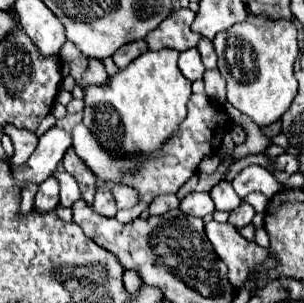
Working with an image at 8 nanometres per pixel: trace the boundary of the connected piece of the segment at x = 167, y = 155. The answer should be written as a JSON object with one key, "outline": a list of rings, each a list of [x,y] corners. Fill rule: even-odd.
{"outline":[[[191,94],[193,98],[187,102],[187,118],[183,124],[179,124],[179,130],[165,142],[151,158],[115,158],[115,154],[107,154],[99,142],[95,142],[91,130],[87,126],[77,124],[71,130],[73,142],[71,148],[75,154],[89,166],[89,170],[95,174],[95,178],[103,182],[115,182],[123,184],[129,188],[135,188],[139,194],[137,210],[149,208],[151,200],[161,194],[175,194],[198,169],[201,160],[209,155],[209,142],[212,141],[212,147],[217,149],[222,144],[223,137],[229,128],[229,114],[225,112],[223,104],[211,100],[207,94]],[[137,162],[137,166],[135,166]]]}

